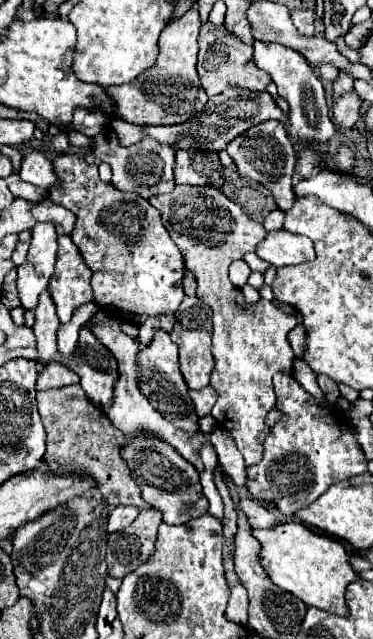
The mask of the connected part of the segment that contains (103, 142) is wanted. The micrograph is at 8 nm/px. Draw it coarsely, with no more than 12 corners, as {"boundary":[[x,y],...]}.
{"boundary":[[107,126],[93,154],[117,190],[143,198],[175,186],[175,150],[153,138],[125,148]]}

